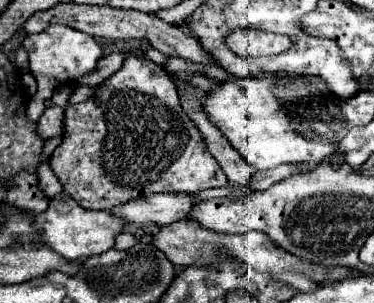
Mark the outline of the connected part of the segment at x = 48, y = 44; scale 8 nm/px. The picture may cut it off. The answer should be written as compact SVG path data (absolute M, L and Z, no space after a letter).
M51 25L43 33L27 35L23 45L29 53L31 75L37 81L37 93L35 93L35 97L32 97L26 113L28 119L36 123L46 109L45 97L49 97L55 91L55 87L75 83L81 75L91 73L101 57L101 47L95 43L95 39L91 35L75 31L65 25Z

